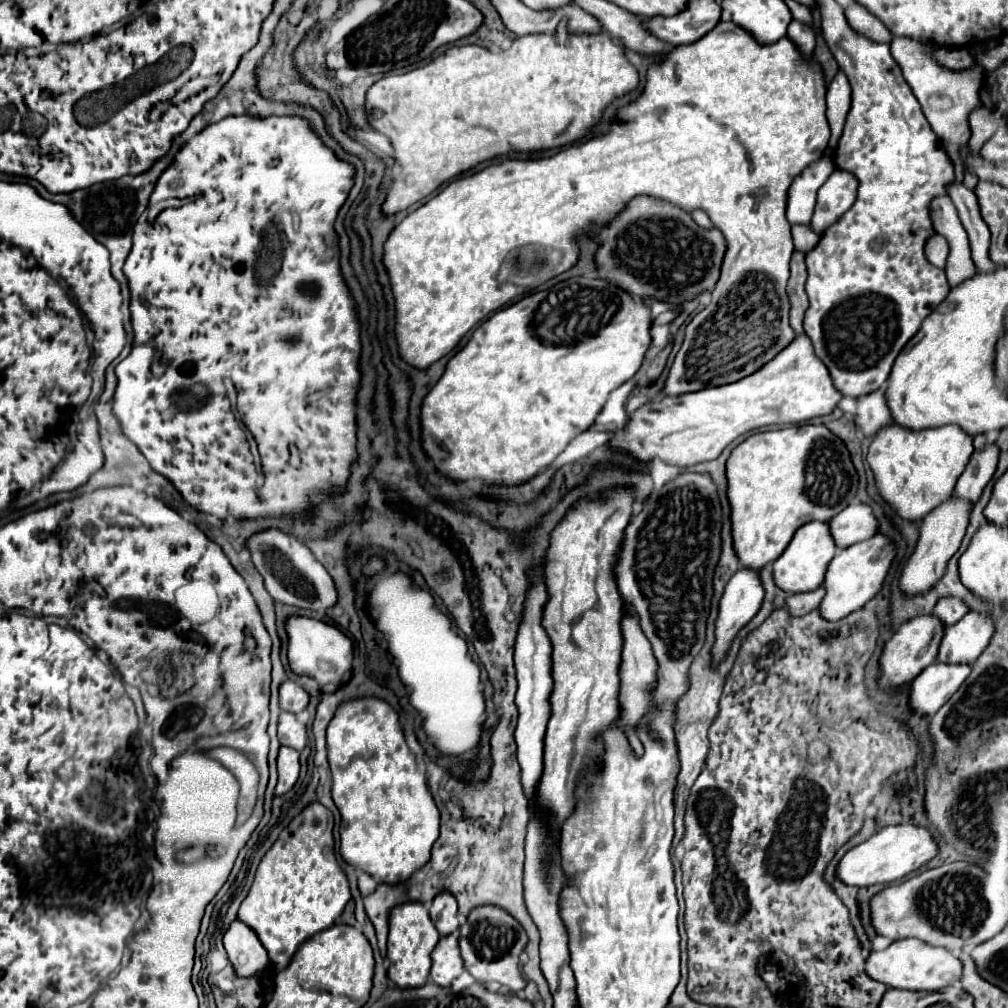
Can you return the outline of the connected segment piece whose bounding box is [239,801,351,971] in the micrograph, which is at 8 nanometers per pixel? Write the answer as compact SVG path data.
M313 801L291 819L261 859L249 895L239 907L239 919L257 933L275 971L283 971L301 943L335 923L349 899L349 883L333 851L333 815Z

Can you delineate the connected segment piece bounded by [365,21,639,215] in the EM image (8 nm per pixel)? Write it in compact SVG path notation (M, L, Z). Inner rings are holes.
M565 21L559 23L553 35L523 35L515 39L509 49L499 53L491 53L477 45L451 47L425 67L403 75L383 77L367 91L365 111L369 125L389 137L393 159L401 165L401 173L393 179L381 211L385 215L395 215L483 161L513 151L533 153L569 145L585 137L587 131L599 123L609 103L635 91L637 85L637 69L607 33L569 33Z

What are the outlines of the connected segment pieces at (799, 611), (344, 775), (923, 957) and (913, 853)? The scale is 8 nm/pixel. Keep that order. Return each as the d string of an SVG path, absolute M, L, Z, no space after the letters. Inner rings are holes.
M819 587L815 591L809 591L809 593L795 593L795 595L787 597L787 601L785 601L787 605L785 607L791 613L791 617L801 617L801 615L817 609L821 599L823 599L823 595L825 595L823 587Z
M379 697L343 701L327 727L327 749L333 773L333 801L341 813L343 859L363 867L381 883L405 881L431 857L431 847L439 837L439 809L427 789L427 775L419 771L417 757L405 743L397 711Z
M919 939L893 941L887 949L873 951L865 961L865 973L873 981L879 981L893 989L909 989L909 991L939 991L943 987L949 987L951 983L959 981L961 969L963 969L961 961L953 957L947 949L927 945Z
M891 825L873 833L861 845L849 849L837 865L837 879L845 885L867 887L877 883L893 883L917 871L937 855L937 843L931 833L919 825Z

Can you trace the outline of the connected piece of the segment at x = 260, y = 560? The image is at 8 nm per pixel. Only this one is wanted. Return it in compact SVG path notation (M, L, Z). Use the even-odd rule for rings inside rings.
M265 529L247 539L247 549L251 551L255 569L265 581L265 589L275 601L311 611L325 611L327 607L333 607L337 603L333 579L329 577L325 567L313 557L313 553L293 535L287 535L279 529Z

